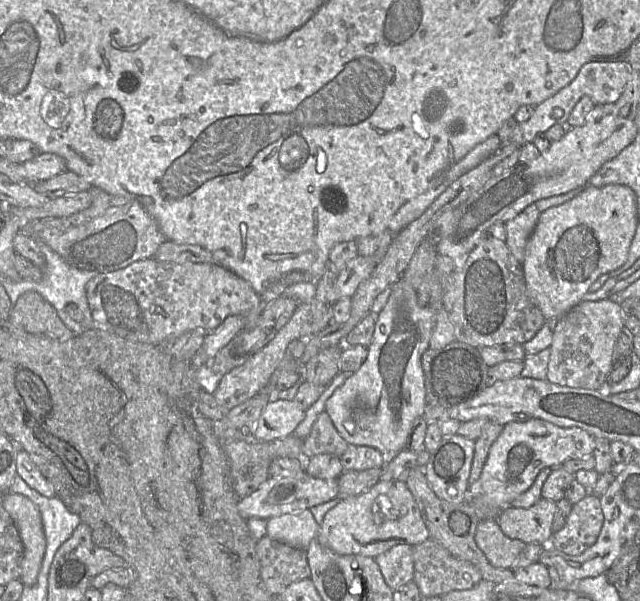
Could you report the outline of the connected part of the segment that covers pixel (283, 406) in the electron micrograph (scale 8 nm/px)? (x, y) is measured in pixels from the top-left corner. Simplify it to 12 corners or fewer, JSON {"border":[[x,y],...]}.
{"border":[[272,397],[253,439],[291,436],[306,410],[295,399]]}

